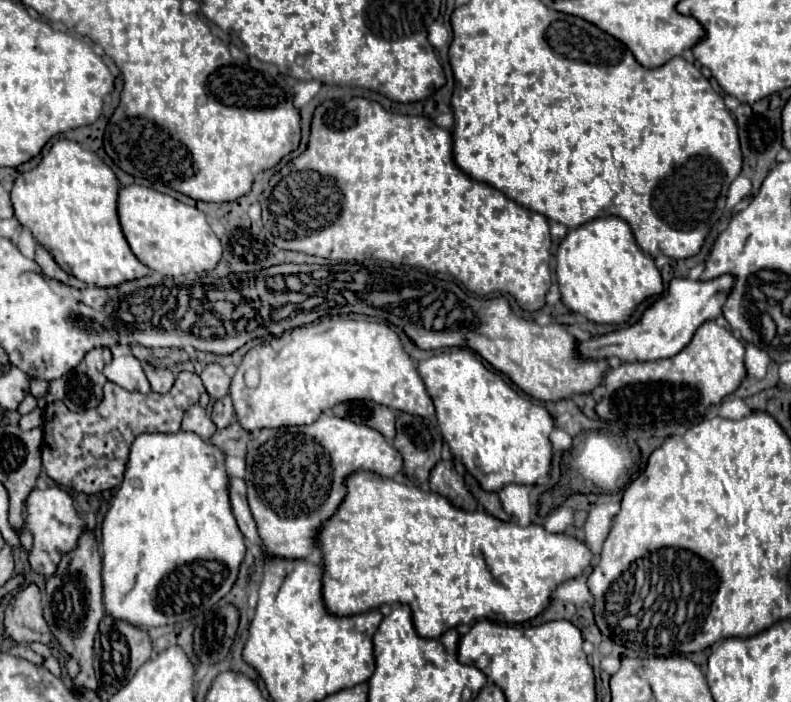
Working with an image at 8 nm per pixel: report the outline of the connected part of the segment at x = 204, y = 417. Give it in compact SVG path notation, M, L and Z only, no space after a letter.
M194 404L194 406L188 408L188 412L186 412L184 420L182 420L182 430L194 432L200 438L208 440L216 432L216 426L214 426L214 422L210 420L210 416L208 416L208 412L204 408L200 404Z

